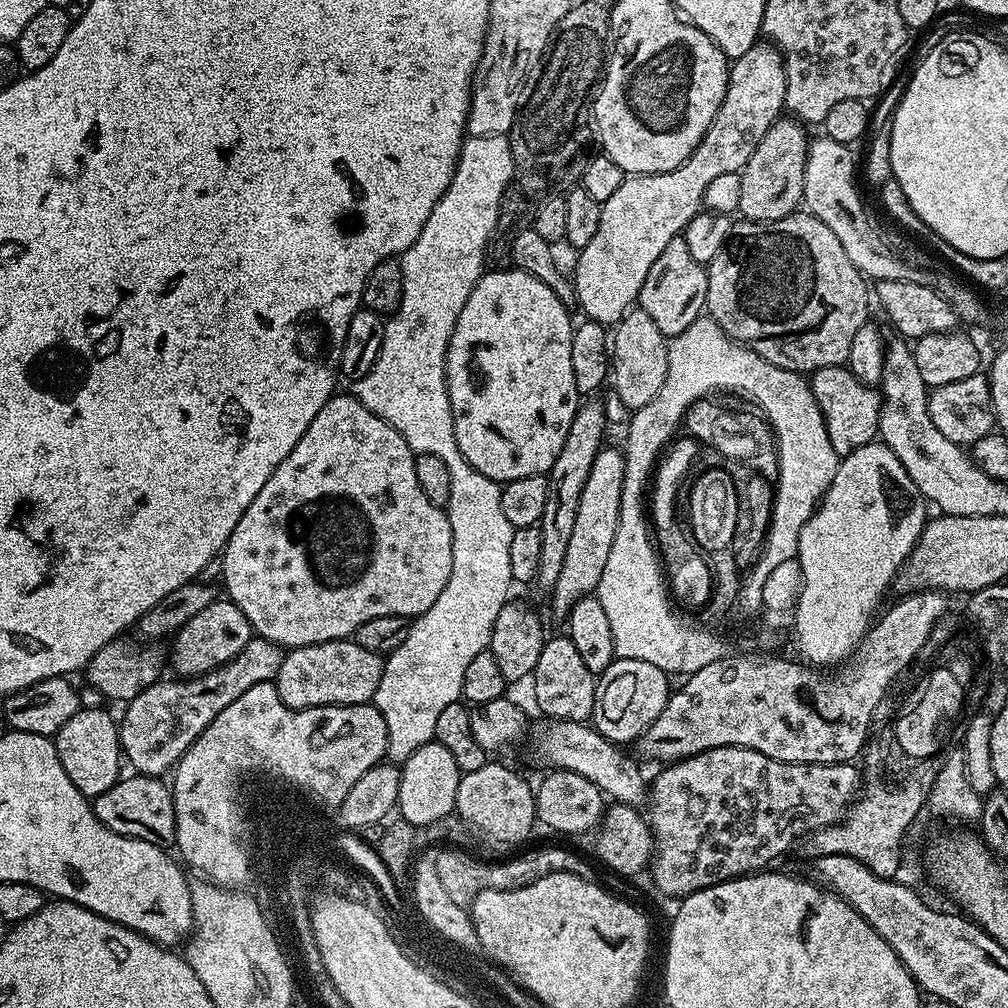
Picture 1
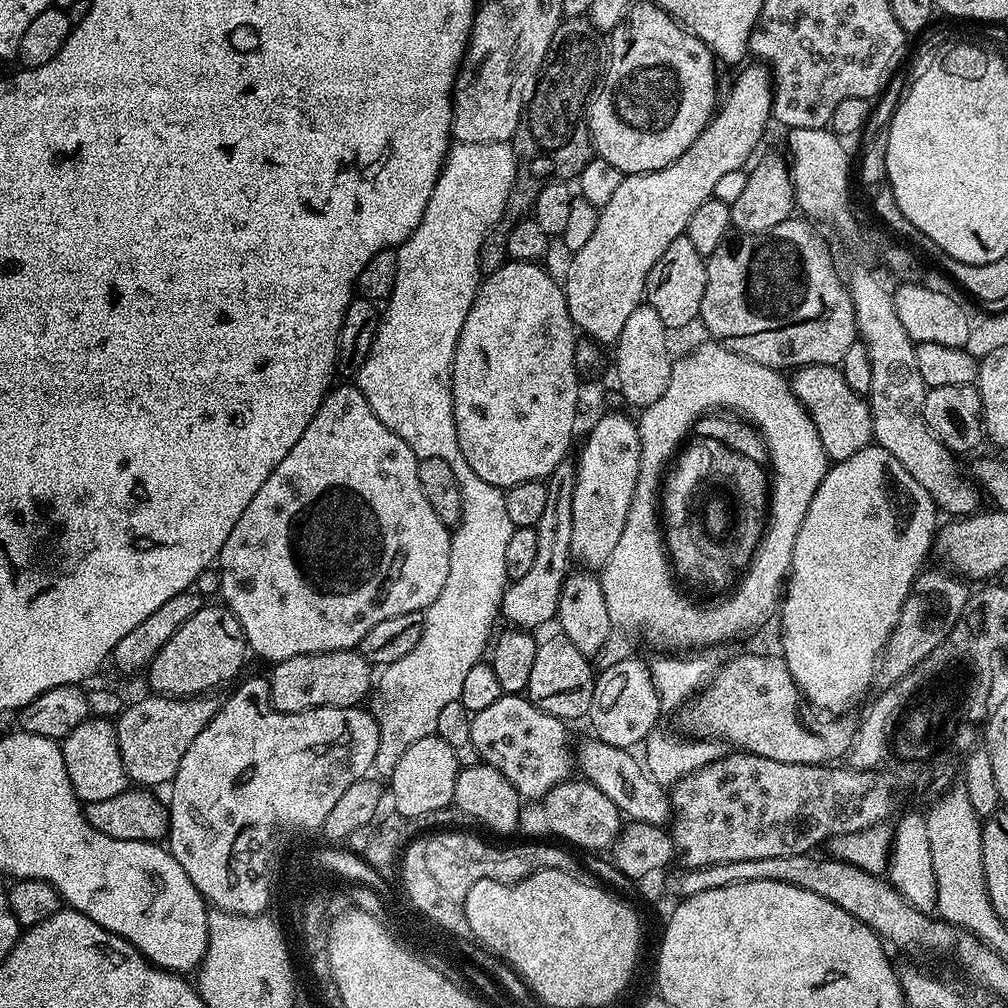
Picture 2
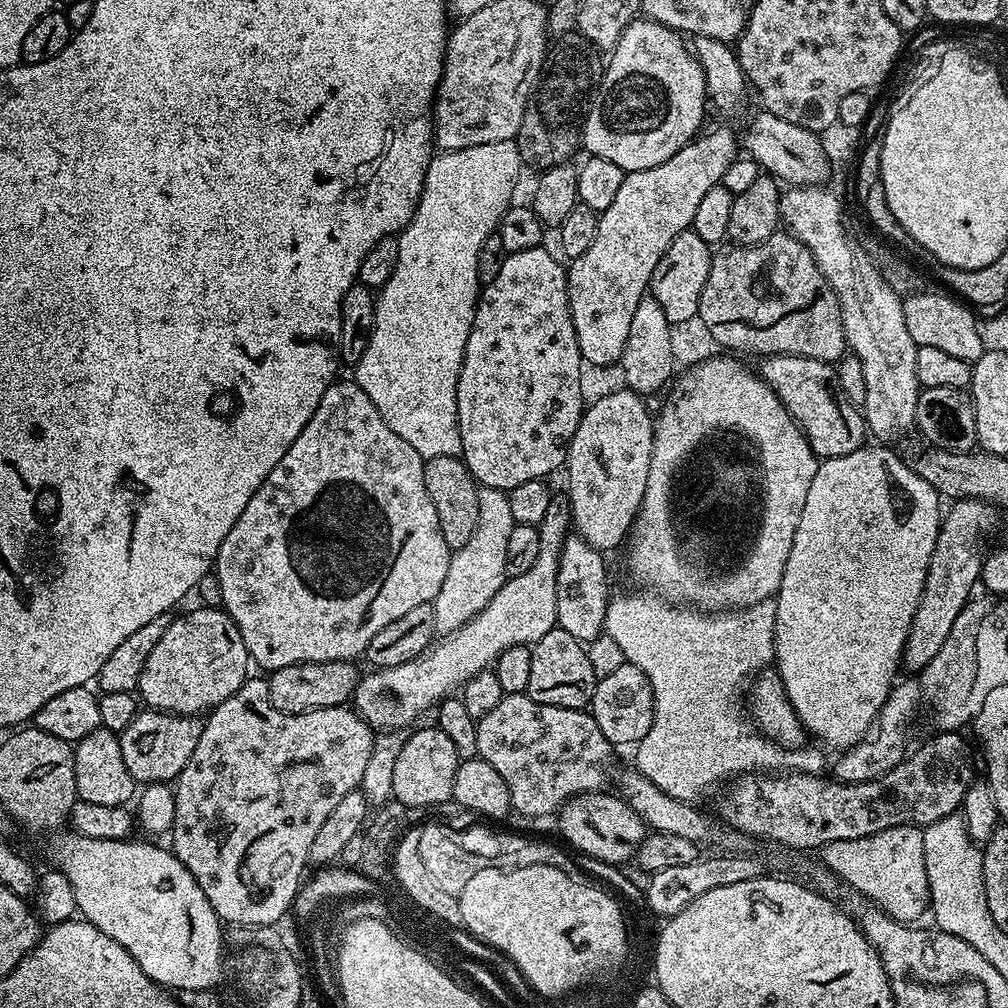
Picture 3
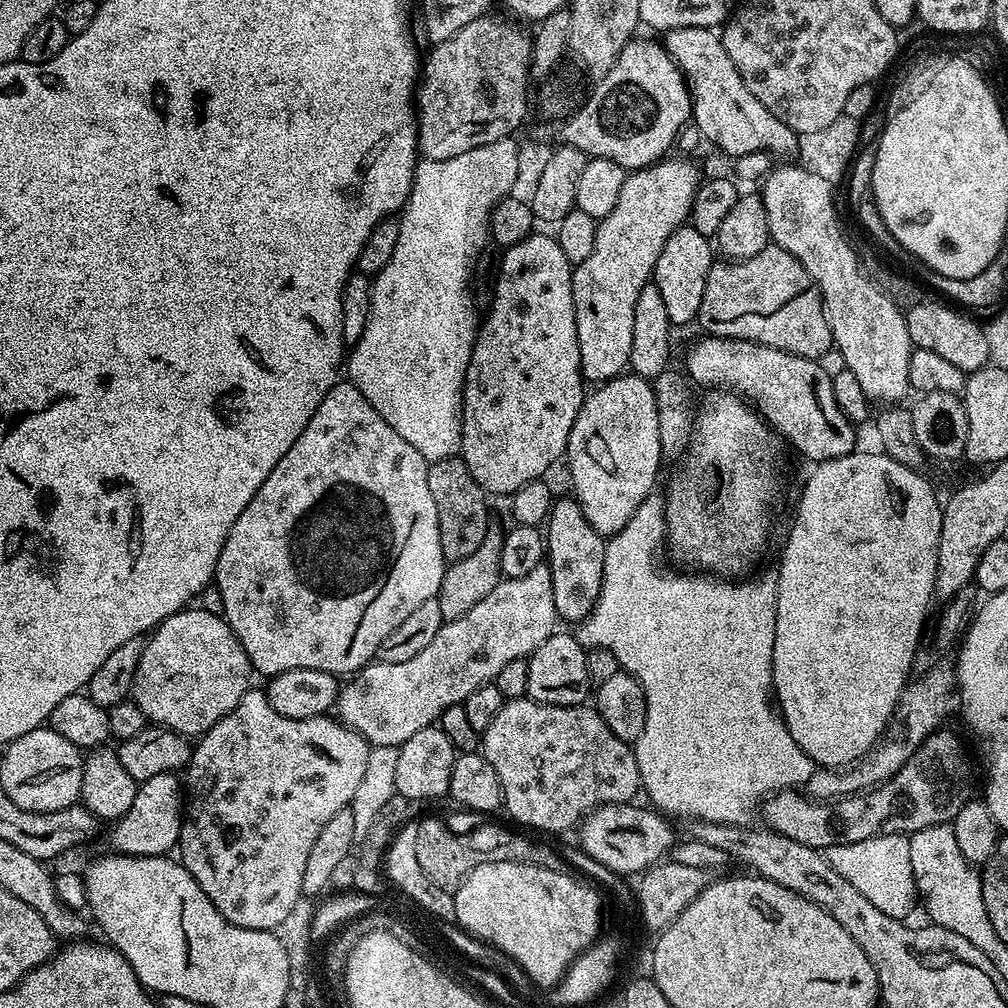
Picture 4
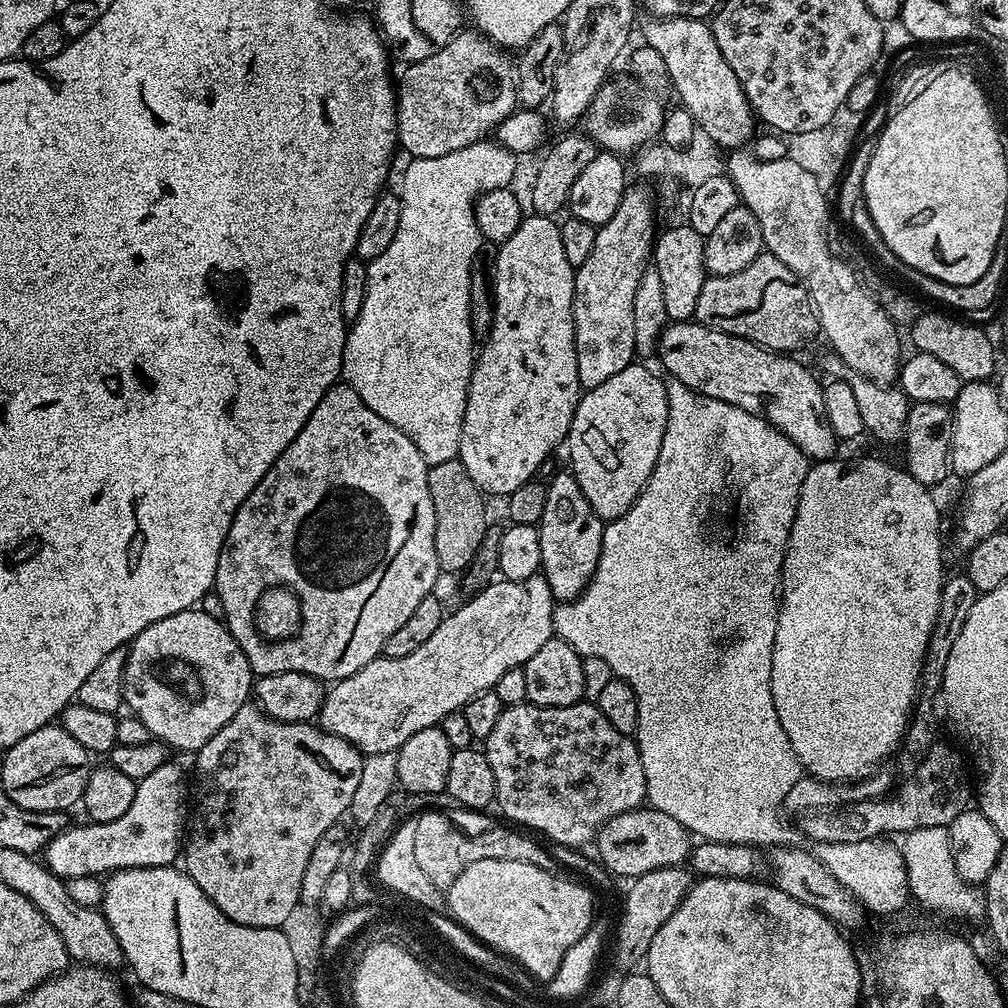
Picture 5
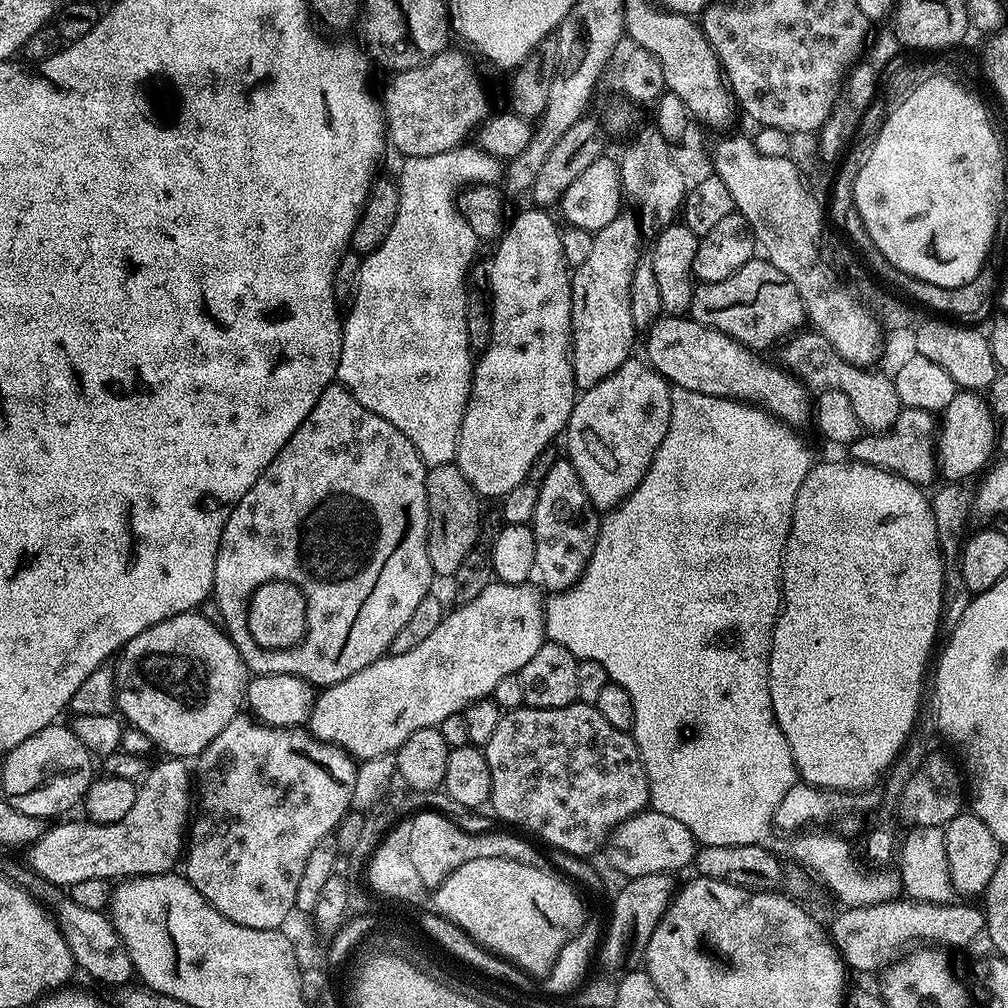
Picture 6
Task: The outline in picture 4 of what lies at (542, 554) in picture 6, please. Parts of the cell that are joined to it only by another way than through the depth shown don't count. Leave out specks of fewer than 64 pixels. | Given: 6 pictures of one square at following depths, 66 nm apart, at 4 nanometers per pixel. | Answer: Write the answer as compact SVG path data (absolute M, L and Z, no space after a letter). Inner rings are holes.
M571 495L555 501L546 521L546 563L554 582L554 610L561 621L579 622L589 616L598 602L598 594L602 586L604 573L604 546L606 540L594 530L594 526L586 520L582 506Z

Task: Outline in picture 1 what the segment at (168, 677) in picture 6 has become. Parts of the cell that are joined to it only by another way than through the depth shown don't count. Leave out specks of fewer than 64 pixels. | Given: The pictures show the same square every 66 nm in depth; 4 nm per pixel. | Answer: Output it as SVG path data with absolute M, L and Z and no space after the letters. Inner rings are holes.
M217 598L206 610L198 610L186 626L182 626L175 633L172 644L172 656L170 652L170 668L177 677L199 677L205 672L214 671L224 664L234 660L243 647L252 640L254 633L251 622L234 606L227 598ZM176 640L176 641L175 641Z

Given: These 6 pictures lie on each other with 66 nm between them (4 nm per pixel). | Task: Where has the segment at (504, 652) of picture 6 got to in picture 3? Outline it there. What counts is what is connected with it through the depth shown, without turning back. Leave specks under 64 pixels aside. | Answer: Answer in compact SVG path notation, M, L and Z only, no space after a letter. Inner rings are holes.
M553 495L538 527L540 549L534 566L530 566L526 574L509 576L498 594L494 594L494 598L473 620L466 622L466 626L437 639L423 656L402 662L402 666L372 670L369 676L361 675L356 684L354 708L373 730L377 733L394 732L404 730L407 724L415 725L415 720L427 708L435 709L441 700L459 693L474 674L489 671L503 652L514 646L534 645L542 634L557 627L558 560L572 528L572 508L567 495Z

